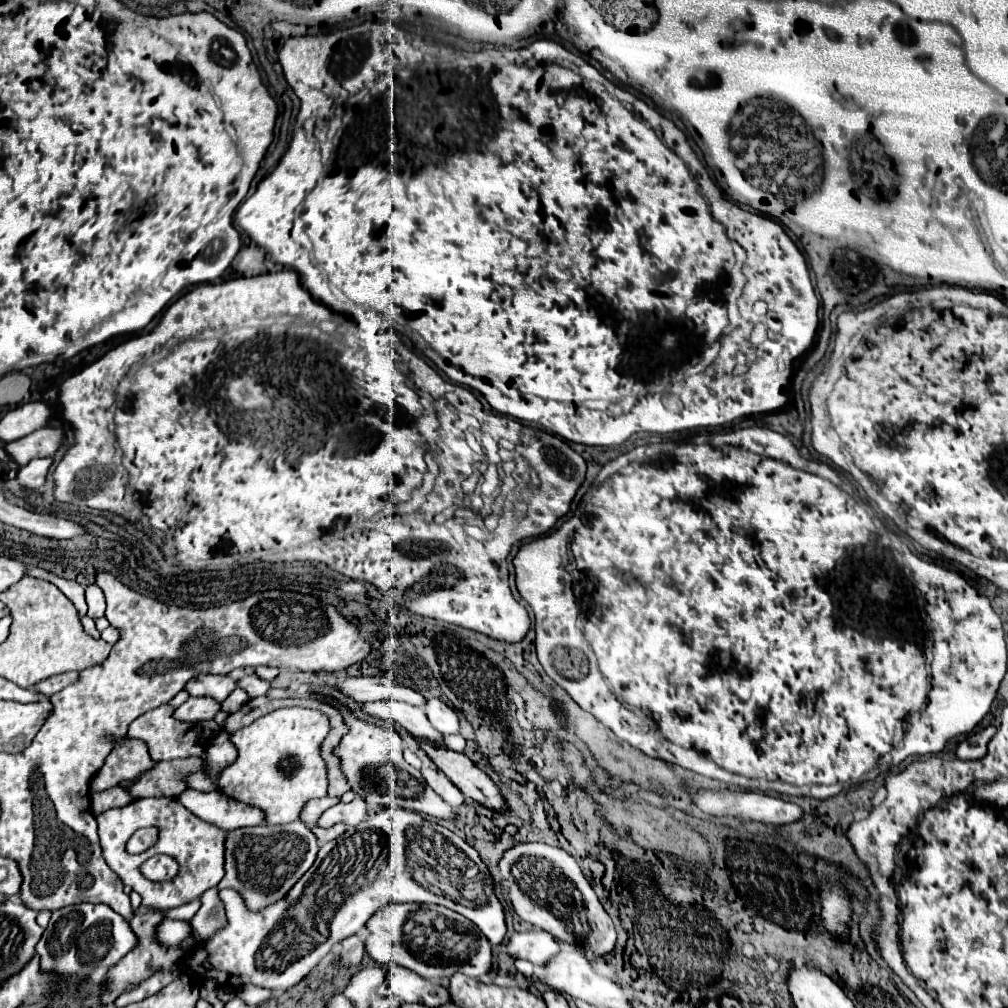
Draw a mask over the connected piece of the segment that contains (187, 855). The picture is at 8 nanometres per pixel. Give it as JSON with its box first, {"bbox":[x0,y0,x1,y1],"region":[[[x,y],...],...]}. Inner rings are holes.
{"bbox":[96,798,228,910],"region":[[[140,798],[130,802],[128,806],[110,808],[98,814],[96,820],[98,820],[98,834],[106,864],[118,874],[122,884],[130,886],[140,894],[142,904],[148,908],[170,910],[184,906],[196,900],[208,888],[214,888],[224,876],[224,840],[228,832],[198,818],[188,808],[184,808],[176,798]],[[144,826],[158,828],[158,842],[142,854],[128,854],[126,842],[138,828]],[[156,854],[168,854],[178,862],[180,869],[175,878],[167,882],[152,882],[144,878],[140,866],[142,862],[146,862]]]}

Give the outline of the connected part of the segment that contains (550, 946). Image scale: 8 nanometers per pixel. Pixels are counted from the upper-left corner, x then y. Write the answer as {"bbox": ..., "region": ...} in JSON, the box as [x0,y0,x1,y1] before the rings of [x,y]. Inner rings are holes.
{"bbox":[506,932,560,968],"region":[[[522,932],[522,934],[510,936],[506,950],[514,960],[522,958],[522,960],[528,960],[540,968],[554,954],[558,954],[560,944],[548,932]]]}

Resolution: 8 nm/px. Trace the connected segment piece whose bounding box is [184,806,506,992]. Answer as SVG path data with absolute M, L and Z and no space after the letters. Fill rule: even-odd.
M386 806L368 820L360 822L356 828L348 828L336 840L326 842L320 848L312 868L296 882L296 886L282 902L276 902L260 912L250 912L236 890L220 890L218 896L224 902L228 922L214 936L194 948L190 958L186 958L184 966L190 972L198 974L202 982L216 980L220 988L238 988L244 984L272 988L278 992L292 988L306 974L310 974L310 970L330 952L334 944L360 932L370 920L370 916L388 902L442 904L474 922L490 940L490 944L496 946L506 936L502 906L494 894L488 868L478 858L478 854L448 828L428 822L410 810L402 810L400 806Z

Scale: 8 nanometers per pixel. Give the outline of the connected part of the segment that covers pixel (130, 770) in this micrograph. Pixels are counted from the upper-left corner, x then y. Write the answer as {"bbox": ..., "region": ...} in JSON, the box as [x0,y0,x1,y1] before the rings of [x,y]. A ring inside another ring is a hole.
{"bbox":[90,738,156,790],"region":[[[126,738],[106,758],[102,770],[98,770],[98,774],[94,774],[94,778],[90,780],[90,788],[108,790],[110,786],[118,784],[120,780],[140,776],[142,772],[154,768],[154,764],[156,762],[150,758],[144,742],[140,742],[136,738]]]}

